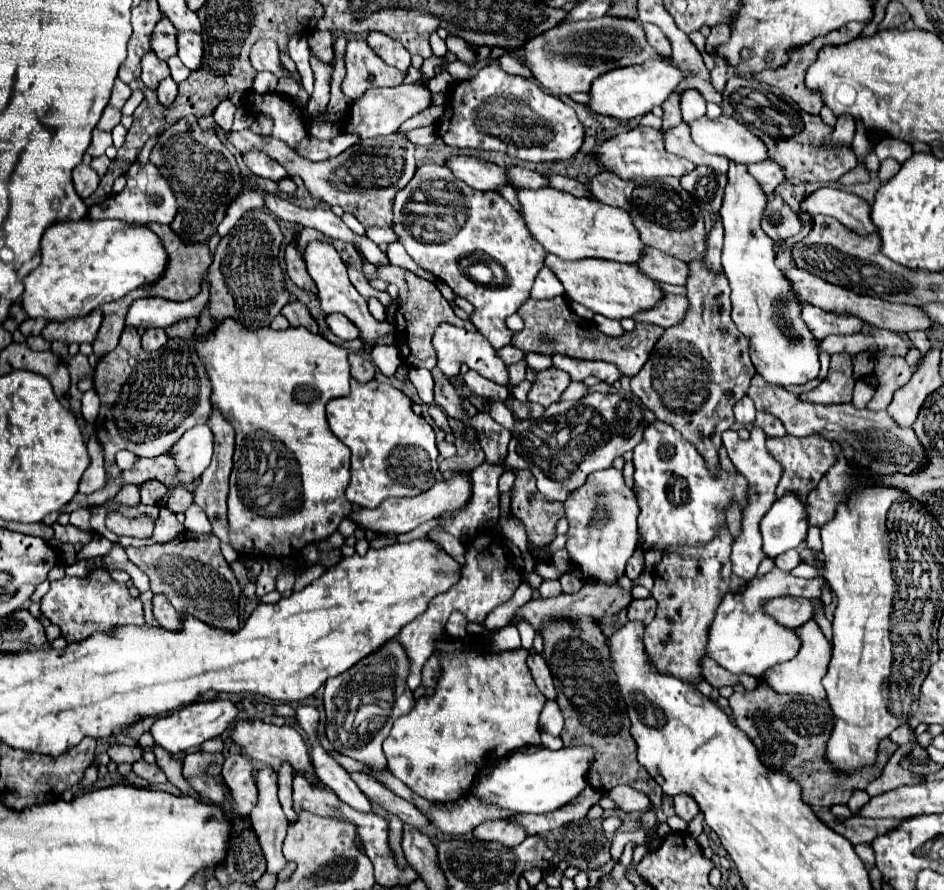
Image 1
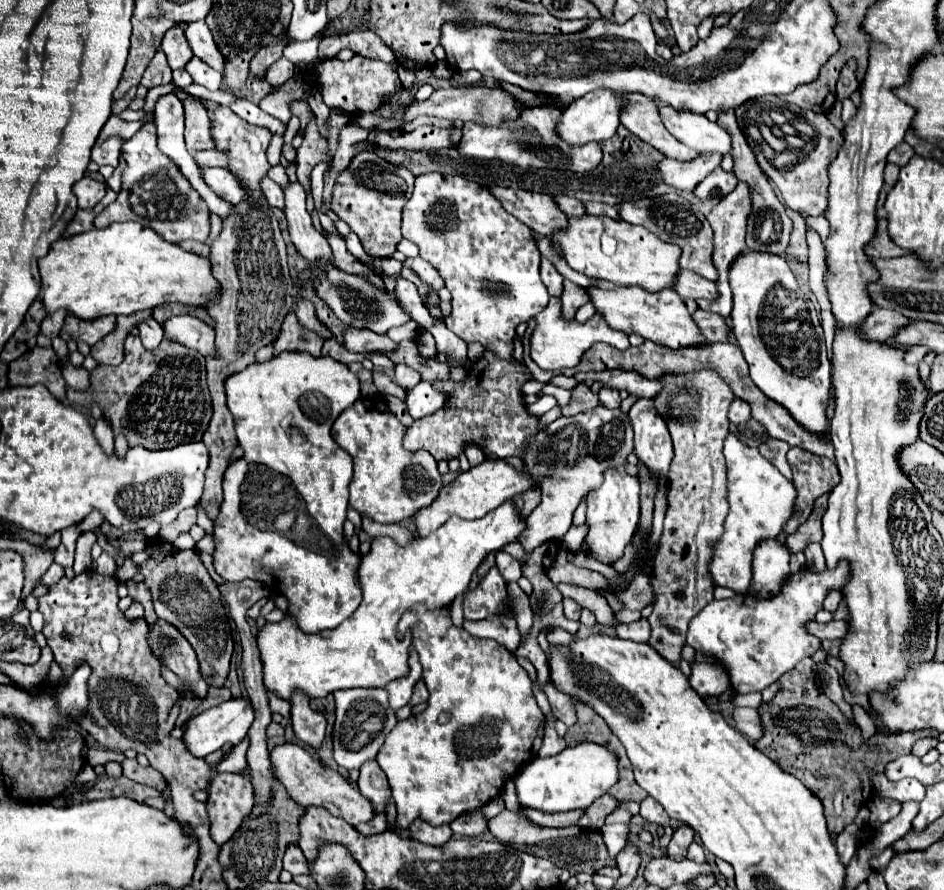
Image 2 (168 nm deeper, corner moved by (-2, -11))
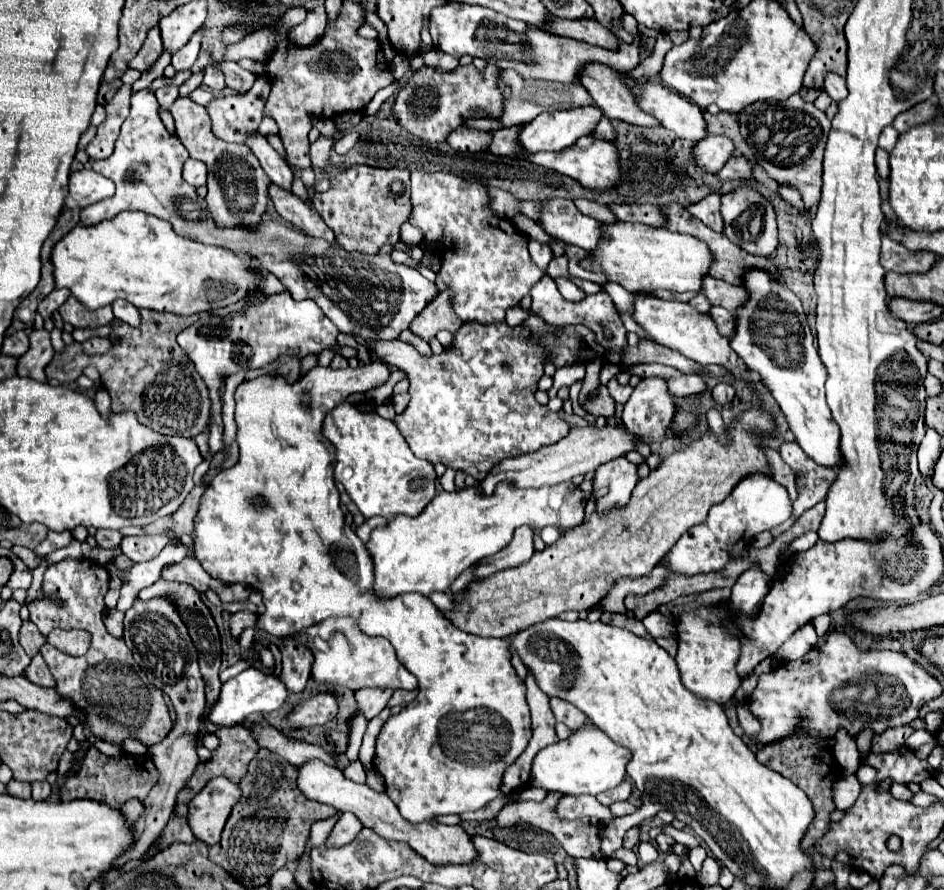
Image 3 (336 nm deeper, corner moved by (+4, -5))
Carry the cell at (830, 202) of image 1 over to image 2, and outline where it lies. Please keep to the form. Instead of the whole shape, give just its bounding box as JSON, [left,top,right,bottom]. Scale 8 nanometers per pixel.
[865,219,905,257]

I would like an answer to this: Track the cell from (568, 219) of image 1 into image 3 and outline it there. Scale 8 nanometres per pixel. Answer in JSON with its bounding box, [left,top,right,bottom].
[581,223,713,293]

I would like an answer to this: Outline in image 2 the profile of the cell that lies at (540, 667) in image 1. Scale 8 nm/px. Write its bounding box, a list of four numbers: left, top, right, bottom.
[543,679,577,727]

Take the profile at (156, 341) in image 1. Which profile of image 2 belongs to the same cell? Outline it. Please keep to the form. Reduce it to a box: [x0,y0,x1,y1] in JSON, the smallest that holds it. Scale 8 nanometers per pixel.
[139,319,163,351]

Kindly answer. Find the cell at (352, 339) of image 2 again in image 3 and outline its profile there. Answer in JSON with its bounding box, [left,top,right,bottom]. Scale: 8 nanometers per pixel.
[369,321,569,481]

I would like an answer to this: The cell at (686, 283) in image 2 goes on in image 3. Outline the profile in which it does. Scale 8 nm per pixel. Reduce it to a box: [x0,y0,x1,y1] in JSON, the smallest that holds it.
[701,277,749,311]

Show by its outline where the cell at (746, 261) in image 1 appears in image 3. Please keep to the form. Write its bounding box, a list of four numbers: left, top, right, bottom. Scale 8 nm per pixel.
[731,271,843,467]

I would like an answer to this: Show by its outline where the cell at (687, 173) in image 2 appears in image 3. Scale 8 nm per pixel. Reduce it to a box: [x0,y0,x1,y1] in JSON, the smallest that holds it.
[695,135,735,173]

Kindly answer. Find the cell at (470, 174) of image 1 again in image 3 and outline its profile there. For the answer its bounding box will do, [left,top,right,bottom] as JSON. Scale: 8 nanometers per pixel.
[539,199,603,251]

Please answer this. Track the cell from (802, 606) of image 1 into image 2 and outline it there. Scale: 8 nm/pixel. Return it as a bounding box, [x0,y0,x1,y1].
[805,619,847,641]

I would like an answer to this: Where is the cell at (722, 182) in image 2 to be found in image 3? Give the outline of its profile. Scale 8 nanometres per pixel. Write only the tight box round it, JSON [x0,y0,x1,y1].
[717,155,753,181]

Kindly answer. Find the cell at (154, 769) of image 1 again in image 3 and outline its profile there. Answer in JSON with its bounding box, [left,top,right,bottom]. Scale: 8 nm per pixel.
[93,739,121,757]

